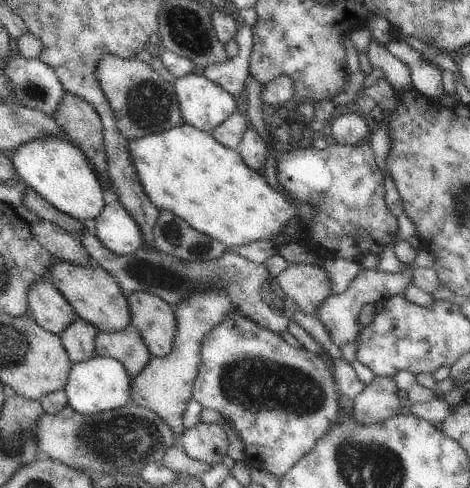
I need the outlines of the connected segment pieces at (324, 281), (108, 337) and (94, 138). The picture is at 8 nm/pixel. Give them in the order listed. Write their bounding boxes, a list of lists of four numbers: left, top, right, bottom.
[[276,263,332,317],[94,324,152,379],[52,92,107,173]]

